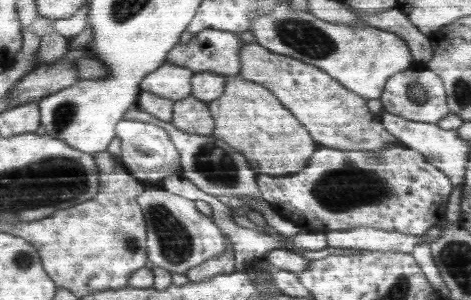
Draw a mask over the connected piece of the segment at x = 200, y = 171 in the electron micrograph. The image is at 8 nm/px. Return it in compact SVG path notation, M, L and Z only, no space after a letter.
M138 106L126 111L123 119L143 121L143 123L151 123L152 125L163 128L180 155L181 175L191 181L191 183L194 183L200 191L207 192L215 198L219 196L233 196L242 199L246 203L247 208L259 211L265 218L267 225L275 228L280 235L287 238L293 237L299 232L299 226L273 211L262 199L260 187L257 183L257 175L246 163L247 160L244 159L244 156L240 152L234 151L221 139L216 139L212 135L199 136L181 132L179 129L175 129L175 126L171 122L163 122L157 119L157 117L145 113Z

